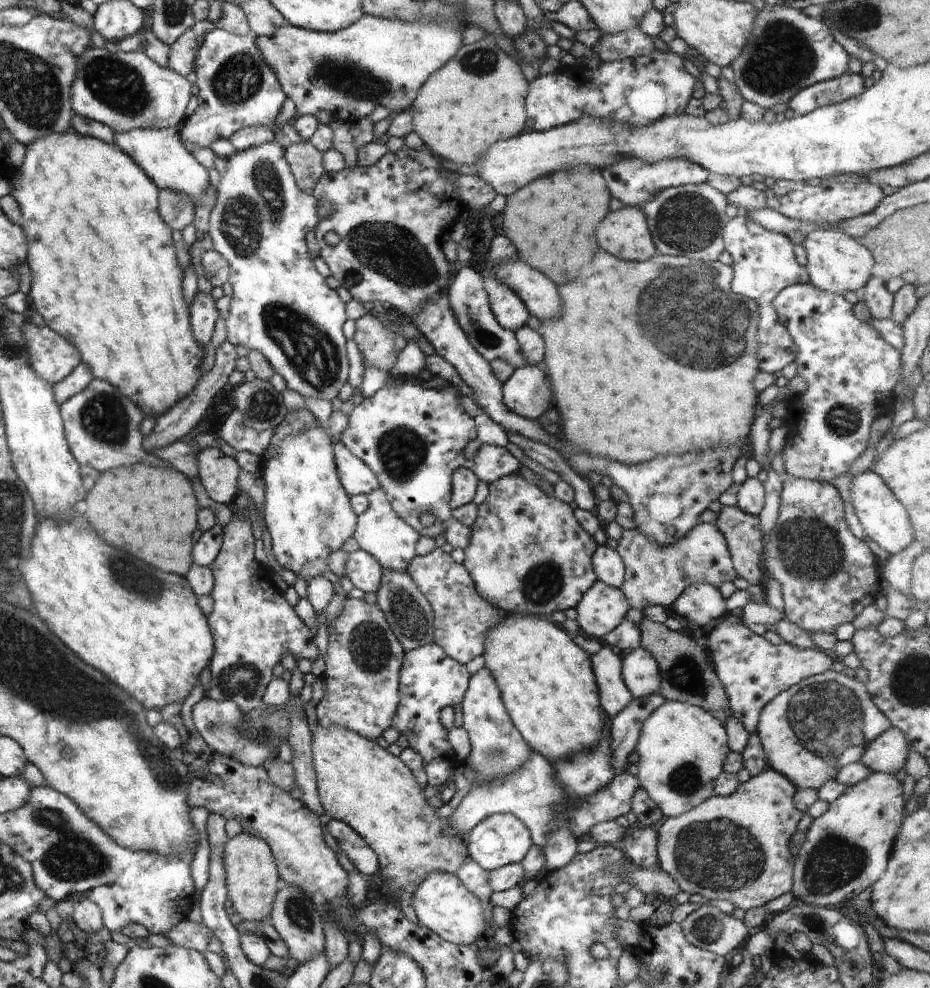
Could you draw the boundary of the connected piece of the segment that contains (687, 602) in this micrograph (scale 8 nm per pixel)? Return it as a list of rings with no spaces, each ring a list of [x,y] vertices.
[[[708,583],[687,586],[674,601],[674,610],[688,622],[700,627],[727,612],[725,598],[719,588]]]

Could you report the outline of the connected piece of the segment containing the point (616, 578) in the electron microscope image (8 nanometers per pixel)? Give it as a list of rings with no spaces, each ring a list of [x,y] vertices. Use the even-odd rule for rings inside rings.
[[[606,544],[598,546],[592,555],[592,564],[598,580],[608,586],[621,588],[625,566],[616,549],[611,549]]]

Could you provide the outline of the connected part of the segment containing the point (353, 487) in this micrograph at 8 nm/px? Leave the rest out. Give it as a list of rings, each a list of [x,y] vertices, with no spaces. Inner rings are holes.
[[[336,441],[333,444],[334,458],[337,463],[339,479],[347,495],[366,495],[375,491],[379,486],[376,475],[344,446]]]

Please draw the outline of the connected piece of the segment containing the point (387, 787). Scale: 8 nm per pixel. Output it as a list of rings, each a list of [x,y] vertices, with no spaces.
[[[318,726],[318,730],[312,733],[311,739],[313,763],[317,774],[317,793],[319,794],[321,805],[327,814],[326,816],[328,816],[328,818],[344,821],[346,824],[349,824],[358,834],[360,834],[362,838],[365,838],[368,846],[376,852],[376,856],[379,860],[379,873],[382,875],[382,878],[386,878],[386,880],[388,880],[390,892],[394,892],[394,896],[398,896],[398,898],[400,898],[400,908],[404,913],[404,916],[407,916],[410,922],[418,923],[419,920],[417,919],[413,904],[411,903],[413,894],[428,875],[431,875],[436,871],[454,875],[460,866],[462,866],[462,863],[468,860],[467,843],[465,837],[461,837],[456,834],[447,818],[440,818],[436,815],[436,809],[430,806],[428,799],[426,799],[426,796],[423,793],[424,790],[418,784],[413,772],[406,766],[406,764],[402,762],[402,760],[400,760],[400,757],[392,755],[387,749],[381,748],[377,742],[368,740],[367,738],[360,736],[357,732],[350,731],[344,727],[324,728]]]

